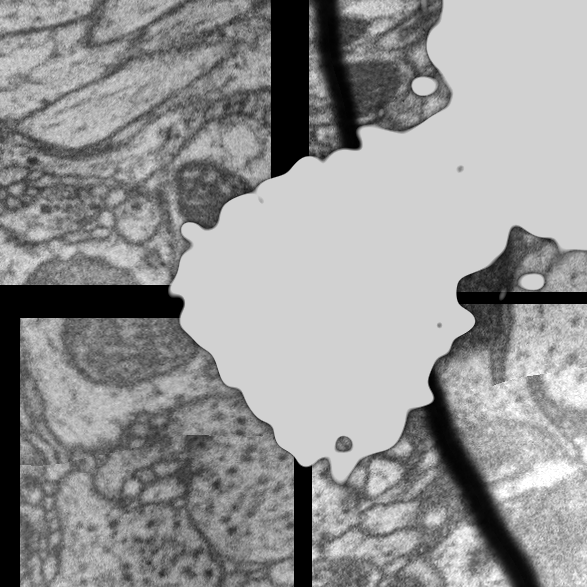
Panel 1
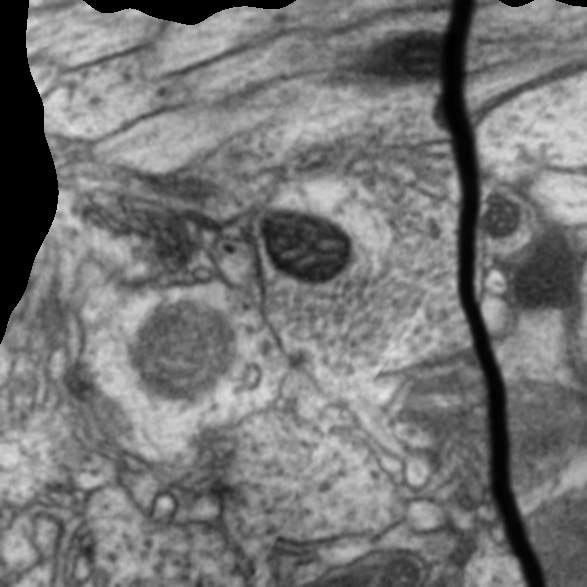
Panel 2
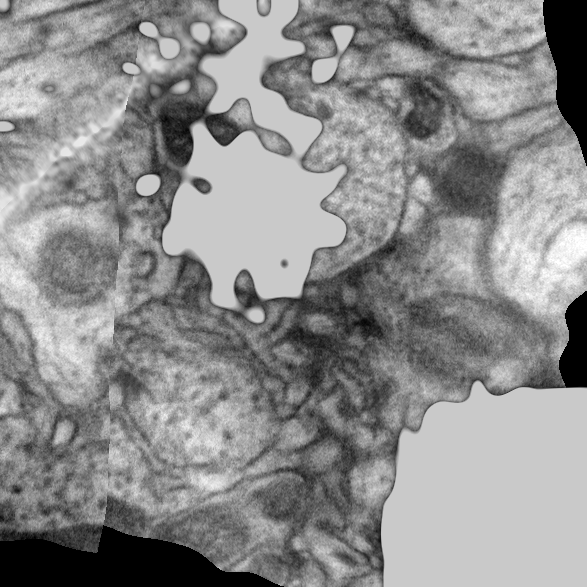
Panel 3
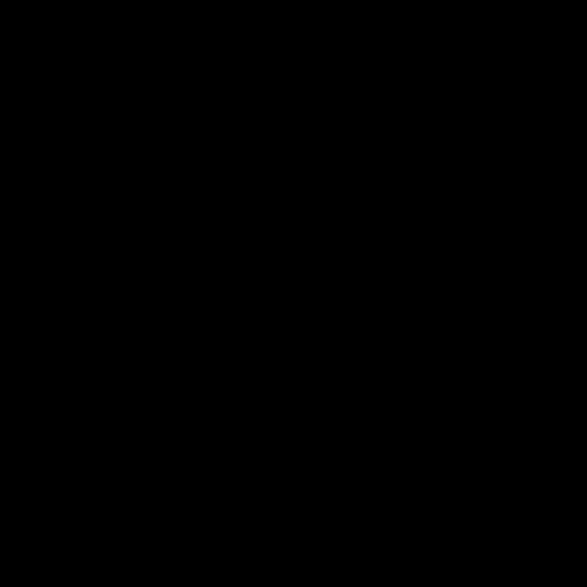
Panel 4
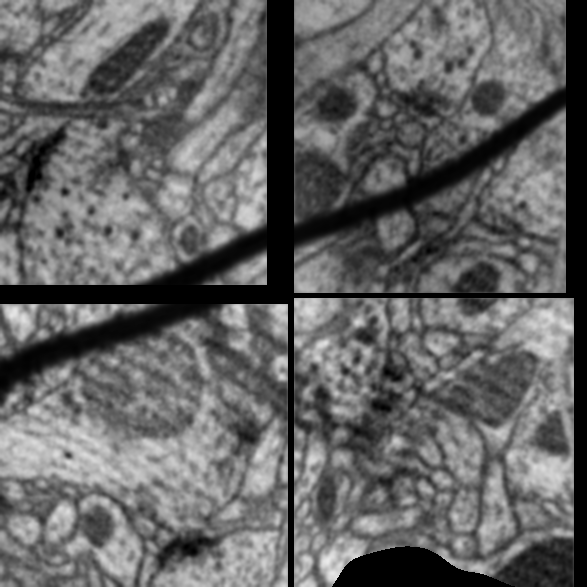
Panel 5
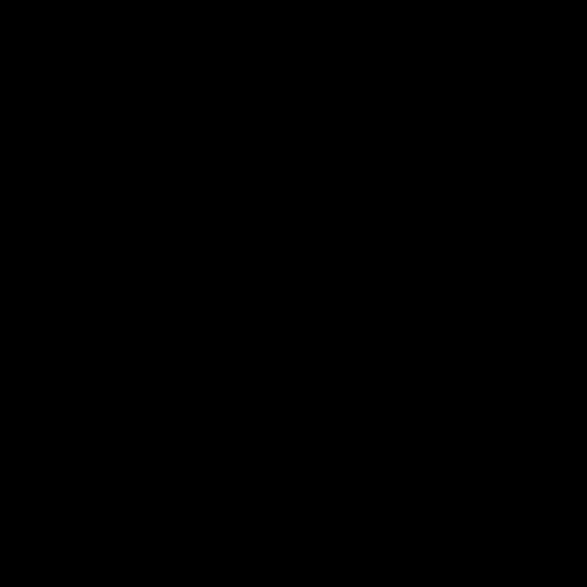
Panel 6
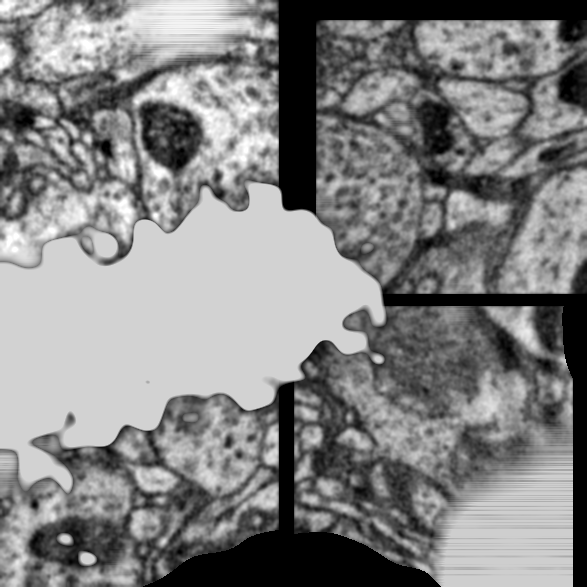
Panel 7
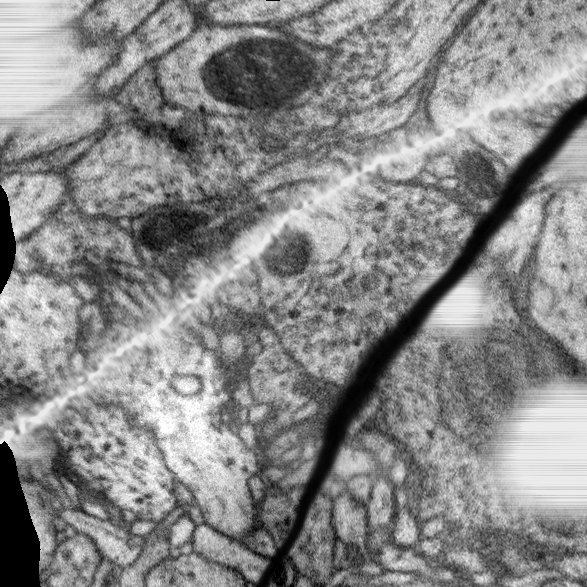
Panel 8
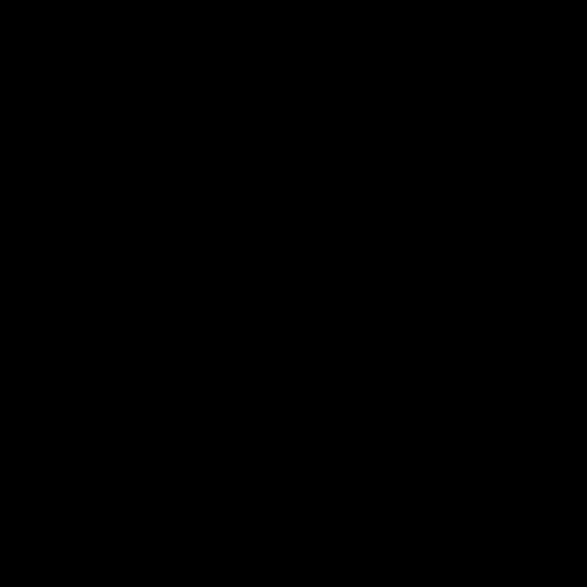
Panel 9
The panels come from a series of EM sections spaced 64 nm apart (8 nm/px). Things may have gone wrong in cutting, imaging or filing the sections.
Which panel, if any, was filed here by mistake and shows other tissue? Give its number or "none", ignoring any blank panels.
5

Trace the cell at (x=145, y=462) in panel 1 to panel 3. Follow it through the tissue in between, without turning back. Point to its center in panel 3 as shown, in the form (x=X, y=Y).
(x=43, y=413)

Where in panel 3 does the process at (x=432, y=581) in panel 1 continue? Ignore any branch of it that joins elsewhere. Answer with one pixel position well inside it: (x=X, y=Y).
(x=324, y=527)

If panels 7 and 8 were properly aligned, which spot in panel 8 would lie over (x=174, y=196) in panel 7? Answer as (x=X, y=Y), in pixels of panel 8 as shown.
(x=301, y=299)

